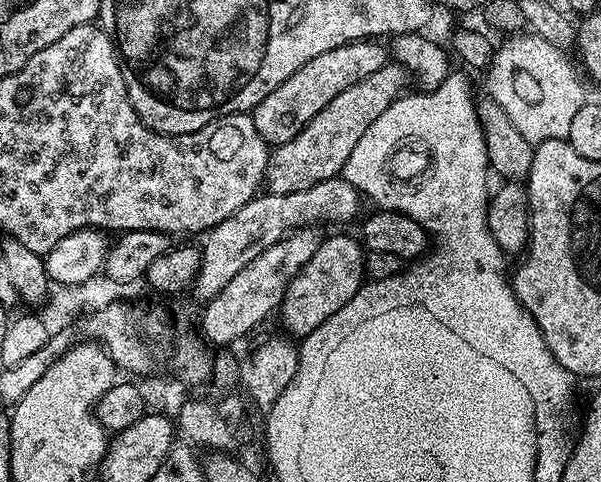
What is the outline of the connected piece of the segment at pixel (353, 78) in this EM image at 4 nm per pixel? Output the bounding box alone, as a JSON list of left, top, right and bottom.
[250,39,389,148]

